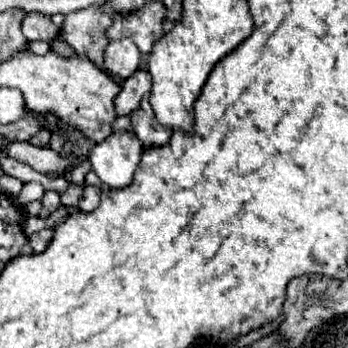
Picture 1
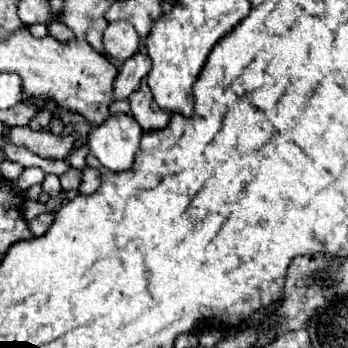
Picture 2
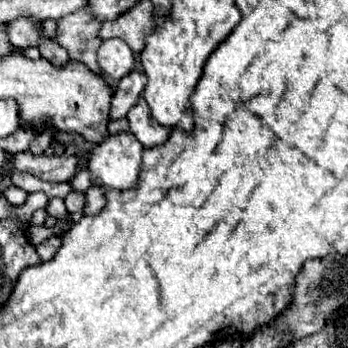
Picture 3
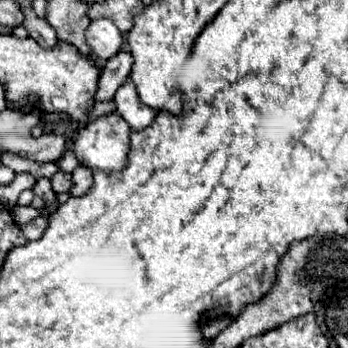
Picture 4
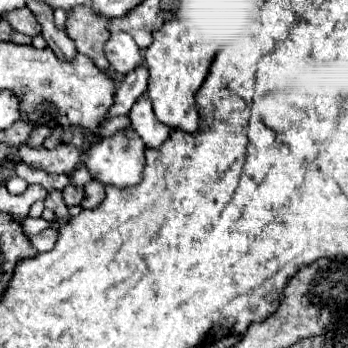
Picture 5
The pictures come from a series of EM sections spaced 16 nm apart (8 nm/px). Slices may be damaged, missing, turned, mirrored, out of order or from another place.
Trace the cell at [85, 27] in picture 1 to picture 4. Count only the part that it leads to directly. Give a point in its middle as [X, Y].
[65, 13]

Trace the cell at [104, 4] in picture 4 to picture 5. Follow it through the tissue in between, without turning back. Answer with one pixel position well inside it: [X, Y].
[141, 23]

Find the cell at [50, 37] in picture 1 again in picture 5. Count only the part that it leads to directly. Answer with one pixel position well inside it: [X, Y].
[24, 20]

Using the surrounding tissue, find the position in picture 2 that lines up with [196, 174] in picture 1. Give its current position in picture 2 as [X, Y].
[195, 155]

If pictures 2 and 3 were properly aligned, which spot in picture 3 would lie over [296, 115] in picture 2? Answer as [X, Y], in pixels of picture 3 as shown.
[295, 119]

